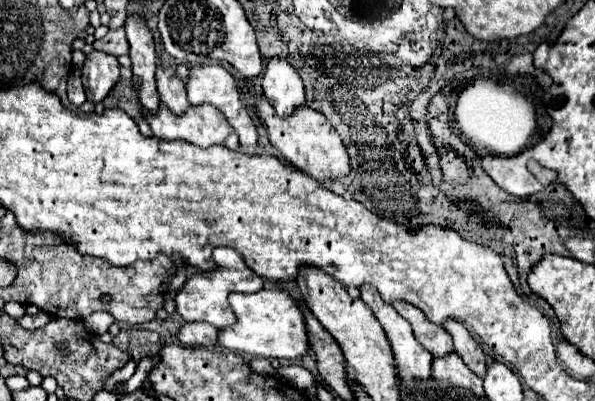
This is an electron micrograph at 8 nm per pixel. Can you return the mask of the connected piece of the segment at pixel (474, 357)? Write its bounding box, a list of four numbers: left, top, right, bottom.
[444,320,486,378]

